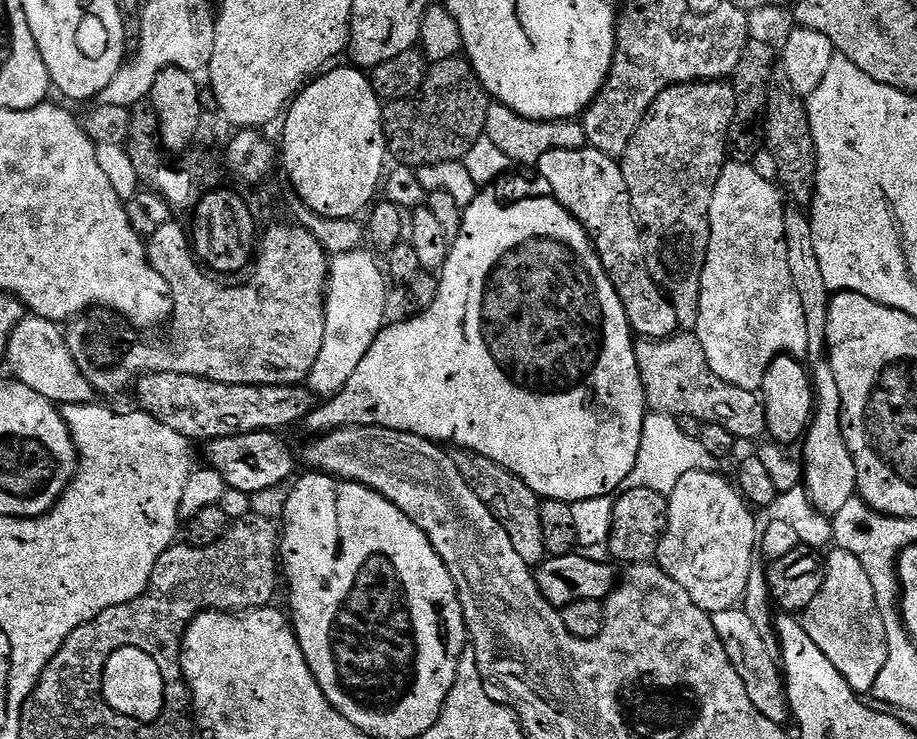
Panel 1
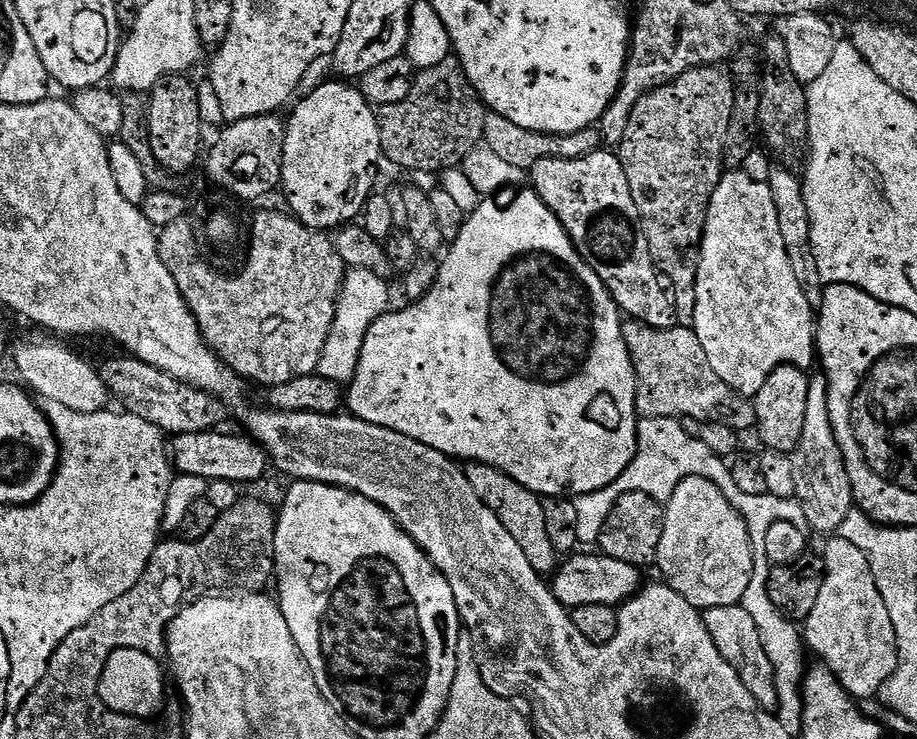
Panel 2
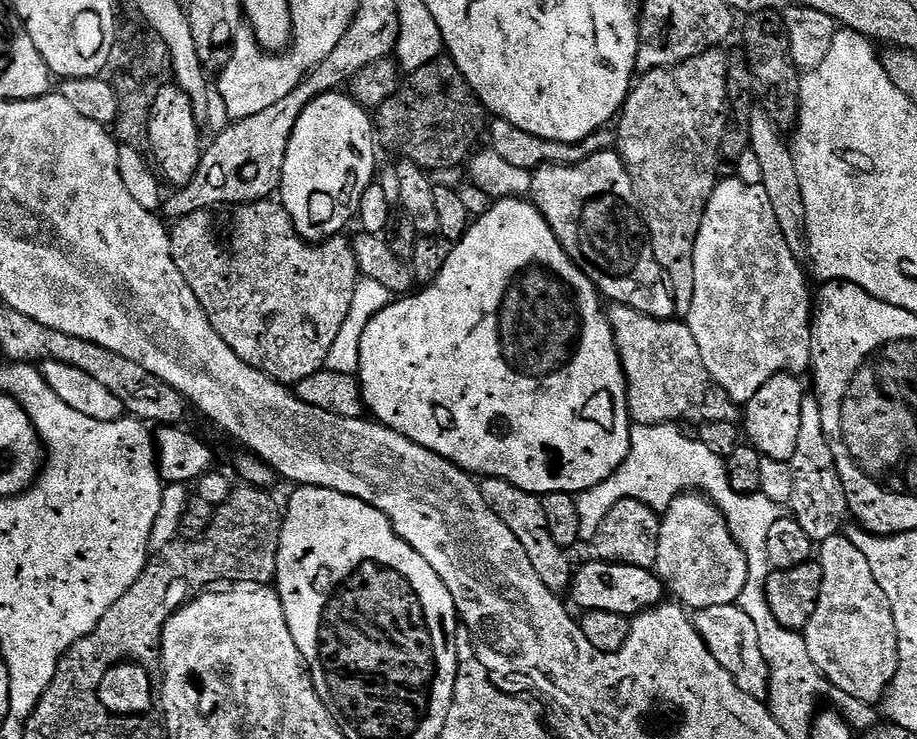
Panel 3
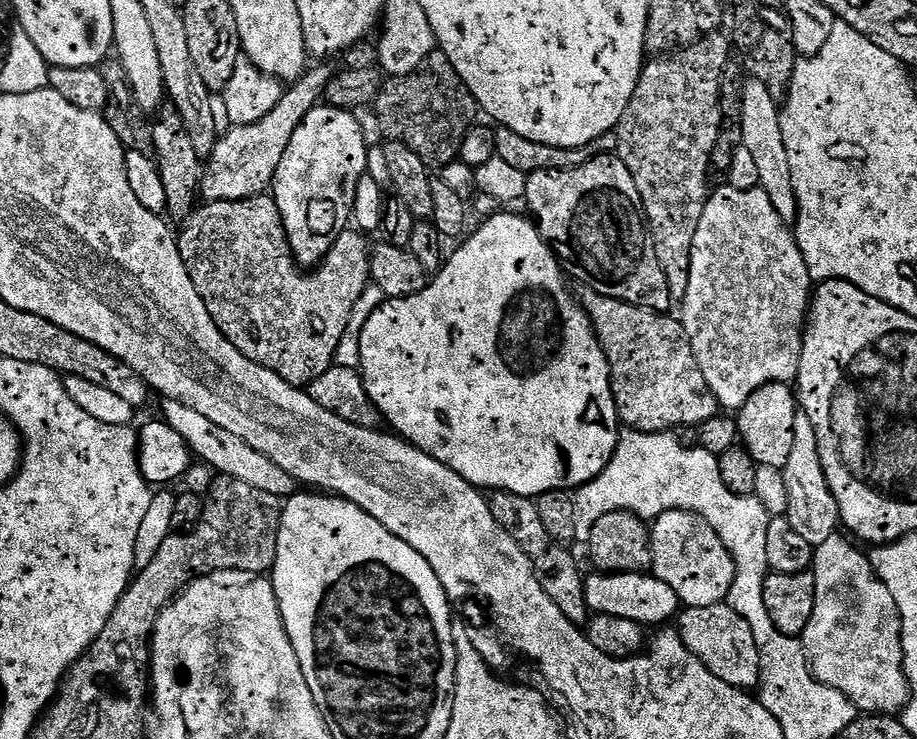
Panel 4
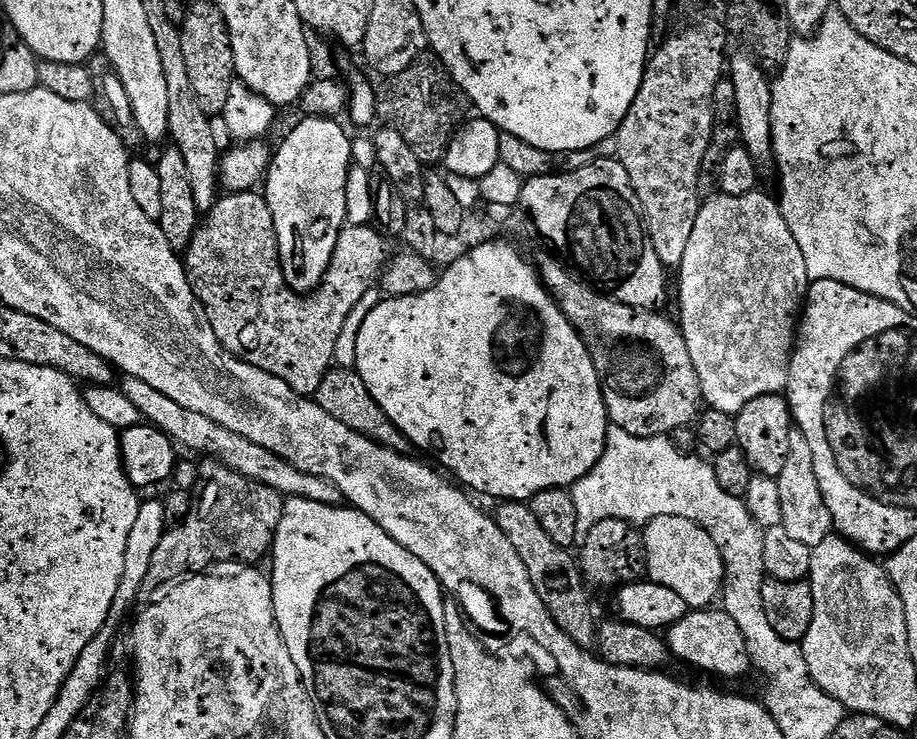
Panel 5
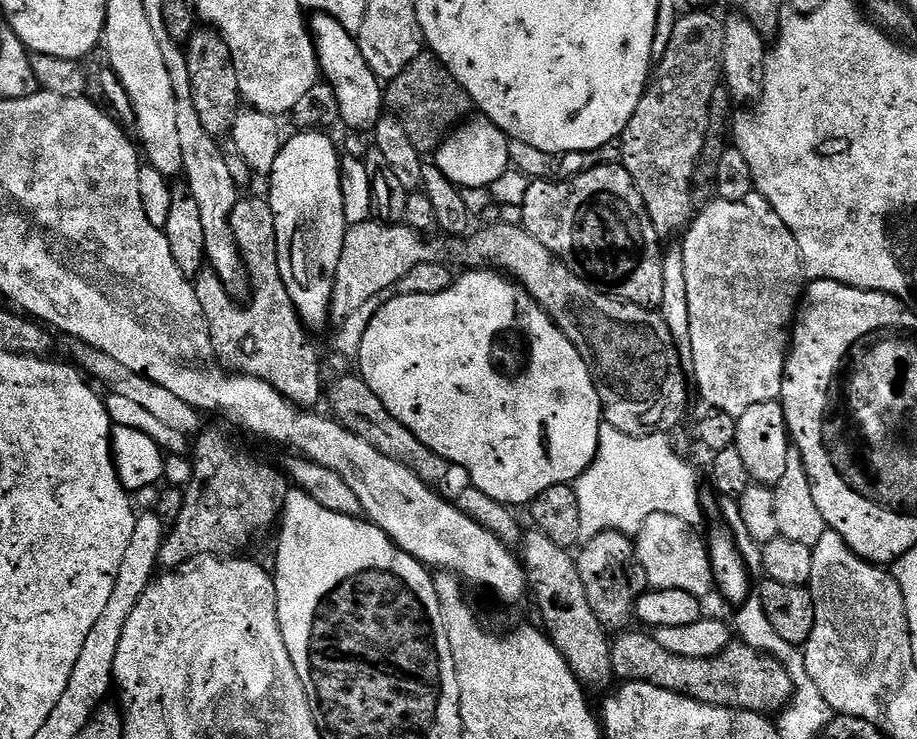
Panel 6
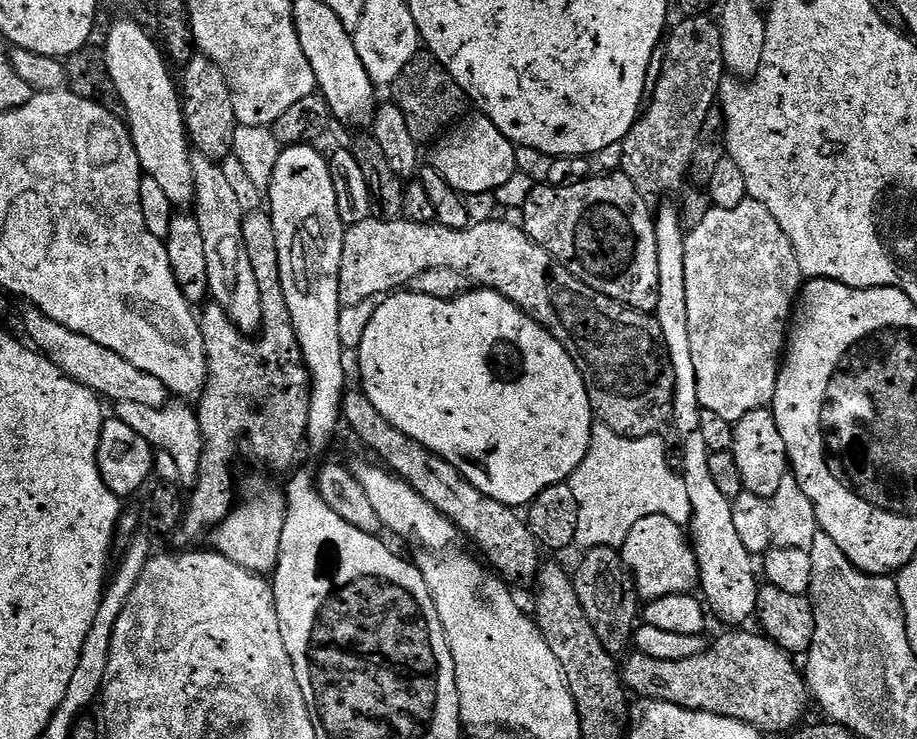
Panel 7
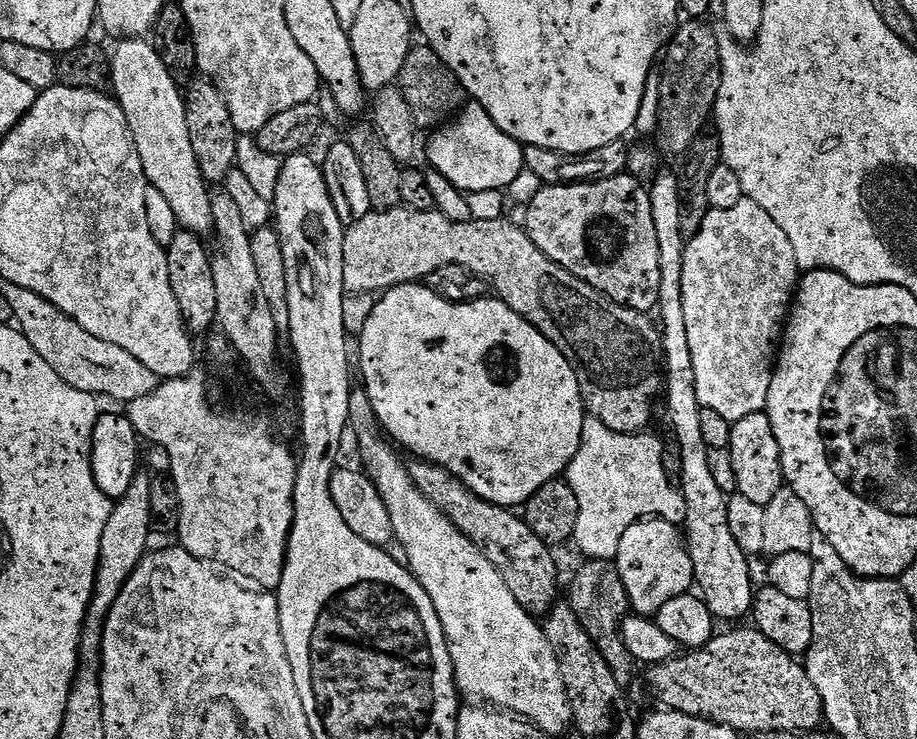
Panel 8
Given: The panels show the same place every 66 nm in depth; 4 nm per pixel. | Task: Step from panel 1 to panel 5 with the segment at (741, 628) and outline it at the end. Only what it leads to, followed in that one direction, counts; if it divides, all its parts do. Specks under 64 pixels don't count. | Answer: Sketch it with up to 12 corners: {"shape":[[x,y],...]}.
{"shape":[[690,610],[667,629],[680,660],[736,680],[753,667],[723,610]]}

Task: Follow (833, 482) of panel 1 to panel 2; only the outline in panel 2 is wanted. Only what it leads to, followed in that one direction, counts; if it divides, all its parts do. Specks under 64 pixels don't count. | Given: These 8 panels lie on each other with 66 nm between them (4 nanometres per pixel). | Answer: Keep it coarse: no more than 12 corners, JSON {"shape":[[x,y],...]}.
{"shape":[[808,379],[794,499],[813,533],[854,511],[828,380]]}

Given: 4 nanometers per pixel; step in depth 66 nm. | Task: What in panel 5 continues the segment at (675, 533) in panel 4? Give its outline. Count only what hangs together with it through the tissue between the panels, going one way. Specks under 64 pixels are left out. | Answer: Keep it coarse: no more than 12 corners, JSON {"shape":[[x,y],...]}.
{"shape":[[686,518],[642,528],[653,584],[689,609],[722,592],[723,558],[707,530]]}

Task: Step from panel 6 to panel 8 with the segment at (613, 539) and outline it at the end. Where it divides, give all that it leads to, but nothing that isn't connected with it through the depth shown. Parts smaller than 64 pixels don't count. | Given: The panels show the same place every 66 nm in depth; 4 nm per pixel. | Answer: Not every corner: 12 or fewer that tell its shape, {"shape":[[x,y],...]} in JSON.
{"shape":[[588,558],[572,580],[572,609],[631,685],[638,665],[620,633],[630,614],[612,560]]}

